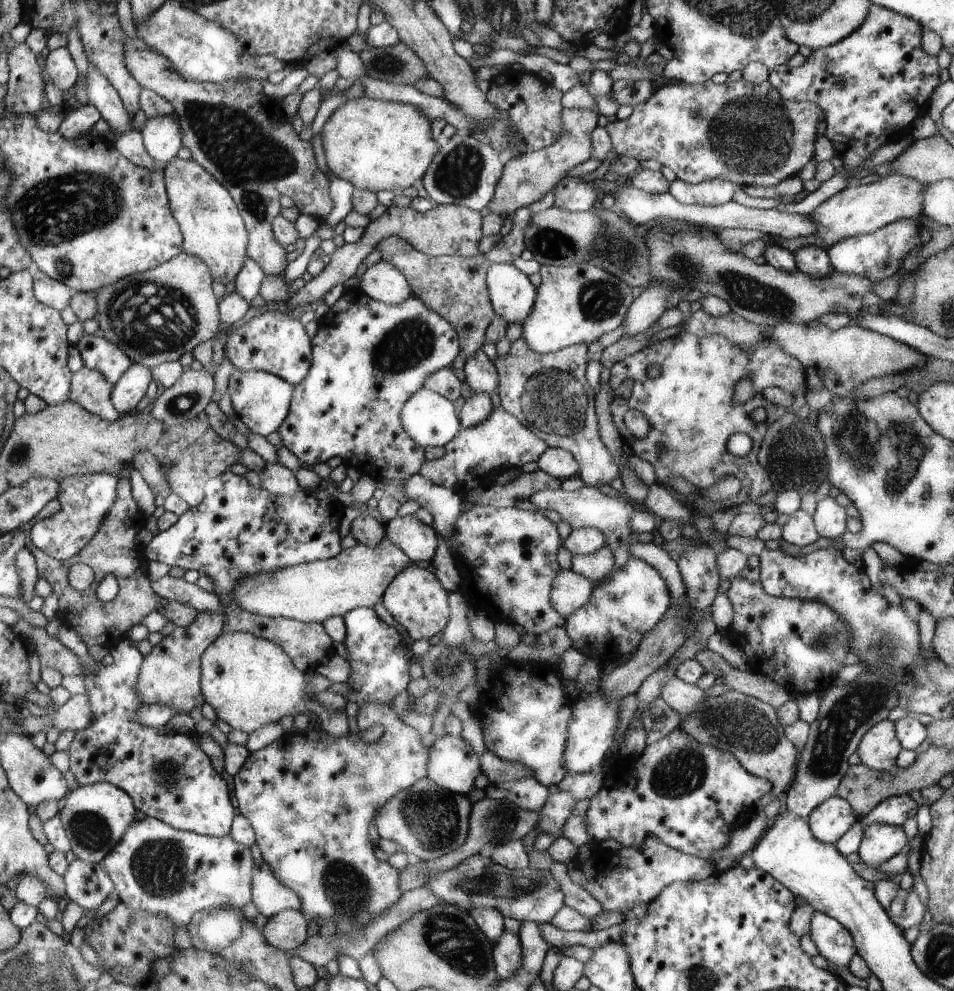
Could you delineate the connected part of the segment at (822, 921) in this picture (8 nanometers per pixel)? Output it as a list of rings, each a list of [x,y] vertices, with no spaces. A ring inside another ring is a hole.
[[[815,911],[811,918],[809,933],[819,954],[830,962],[829,970],[833,964],[848,966],[852,955],[858,953],[850,930],[840,924],[835,917],[829,917],[827,913]]]

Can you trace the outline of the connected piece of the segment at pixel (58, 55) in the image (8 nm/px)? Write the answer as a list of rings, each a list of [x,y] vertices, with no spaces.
[[[66,46],[51,51],[40,71],[44,76],[44,81],[50,80],[54,86],[58,86],[60,90],[64,90],[68,94],[80,78],[75,58],[71,56]]]

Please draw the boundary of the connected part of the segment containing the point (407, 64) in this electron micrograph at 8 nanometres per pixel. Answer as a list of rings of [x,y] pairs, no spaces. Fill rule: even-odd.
[[[401,41],[382,49],[367,47],[359,55],[372,79],[415,86],[419,80],[430,78],[424,62]]]

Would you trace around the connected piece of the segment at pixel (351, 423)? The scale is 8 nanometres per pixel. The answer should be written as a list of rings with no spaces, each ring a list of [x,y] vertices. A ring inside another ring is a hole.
[[[354,289],[346,292],[330,311],[330,315],[319,322],[318,332],[312,338],[315,355],[311,371],[306,380],[295,386],[291,414],[278,431],[282,445],[304,466],[314,467],[331,458],[342,458],[346,469],[352,466],[361,475],[407,480],[423,467],[425,451],[418,441],[408,436],[402,420],[403,408],[420,388],[427,386],[434,372],[453,366],[452,360],[460,354],[462,345],[458,330],[415,295],[402,304],[390,305]]]

